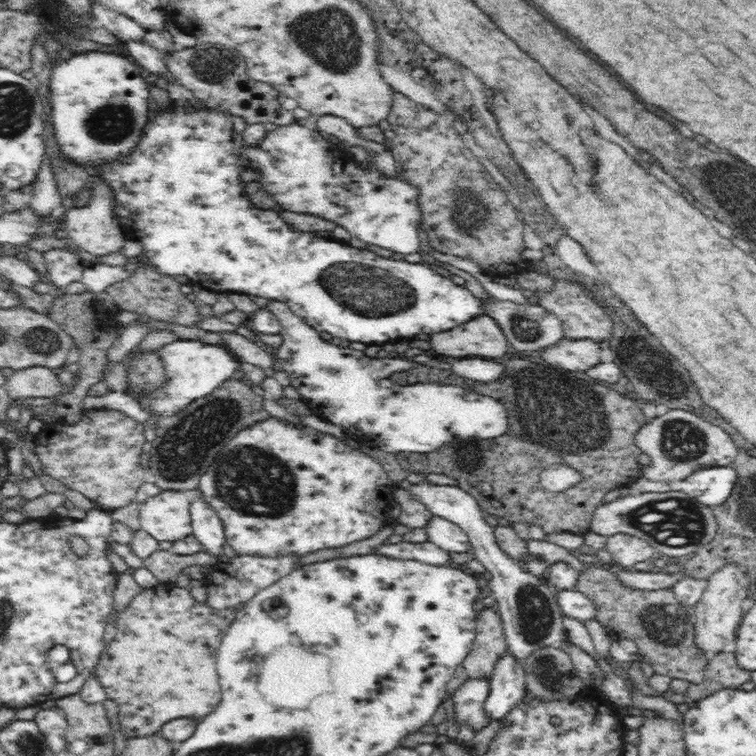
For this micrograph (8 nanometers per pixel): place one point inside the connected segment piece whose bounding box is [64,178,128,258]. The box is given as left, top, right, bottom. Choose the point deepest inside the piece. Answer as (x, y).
(93, 228)

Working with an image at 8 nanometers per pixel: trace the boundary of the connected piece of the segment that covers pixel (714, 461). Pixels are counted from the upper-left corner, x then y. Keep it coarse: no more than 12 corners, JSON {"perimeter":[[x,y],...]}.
{"perimeter":[[680,408],[636,432],[642,476],[670,484],[728,466],[722,428]]}

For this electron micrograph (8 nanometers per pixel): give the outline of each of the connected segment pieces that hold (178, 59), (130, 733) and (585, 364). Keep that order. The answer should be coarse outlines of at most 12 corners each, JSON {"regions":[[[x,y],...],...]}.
{"regions":[[[216,44],[164,52],[166,68],[210,108],[290,126],[274,86]],[[188,588],[142,590],[94,678],[122,734],[222,700],[236,618]],[[562,338],[540,350],[556,368],[586,370],[600,364],[600,344]]]}

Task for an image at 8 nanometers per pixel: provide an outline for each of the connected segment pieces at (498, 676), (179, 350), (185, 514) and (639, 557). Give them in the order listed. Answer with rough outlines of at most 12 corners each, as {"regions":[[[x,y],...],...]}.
{"regions":[[[506,650],[490,676],[484,710],[502,720],[526,696],[526,670]],[[176,340],[158,348],[168,384],[150,416],[170,418],[236,378],[226,348]],[[160,492],[140,506],[158,542],[194,534],[190,492]],[[624,532],[606,538],[606,550],[624,568],[650,562],[654,546]]]}

